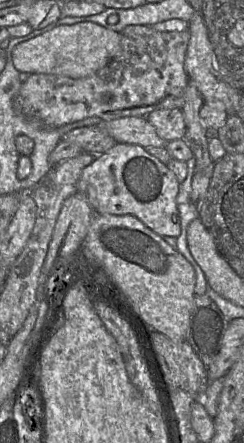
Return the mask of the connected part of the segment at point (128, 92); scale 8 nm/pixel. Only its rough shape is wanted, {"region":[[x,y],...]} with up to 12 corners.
{"region":[[129,25],[96,73],[30,74],[49,127],[181,108],[188,29]]}

